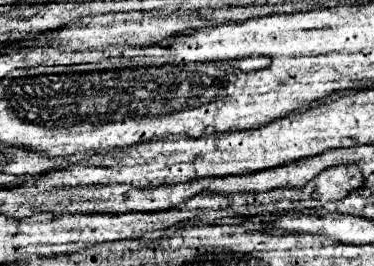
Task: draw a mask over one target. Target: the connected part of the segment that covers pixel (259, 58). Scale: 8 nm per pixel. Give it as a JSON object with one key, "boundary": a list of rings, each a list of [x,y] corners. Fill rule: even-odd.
{"boundary":[[[249,55],[237,63],[237,67],[243,71],[255,71],[255,69],[263,69],[267,65],[269,65],[269,59],[263,55]]]}

